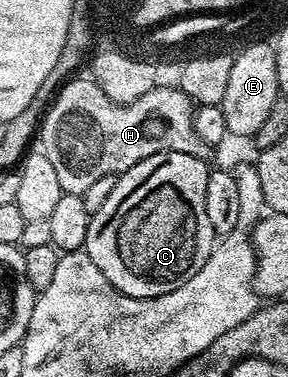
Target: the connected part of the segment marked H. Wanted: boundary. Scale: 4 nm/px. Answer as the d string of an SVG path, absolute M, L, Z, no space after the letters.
M71 78L58 89L40 121L36 144L44 158L48 158L48 162L52 162L52 167L56 169L63 192L81 196L84 190L88 190L88 186L92 186L92 182L105 176L119 177L132 166L136 166L136 162L144 162L144 158L152 154L179 152L201 157L207 155L208 145L198 137L194 129L195 105L182 93L181 88L162 87L155 86L148 90L148 94L136 98L136 102L128 105L112 102L108 94L104 94L104 90L100 90L100 86L90 78Z

